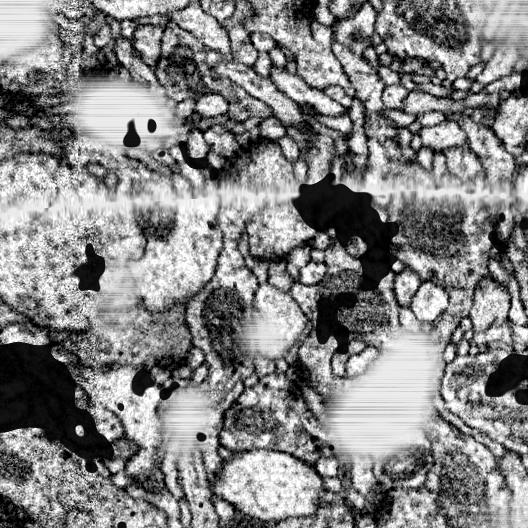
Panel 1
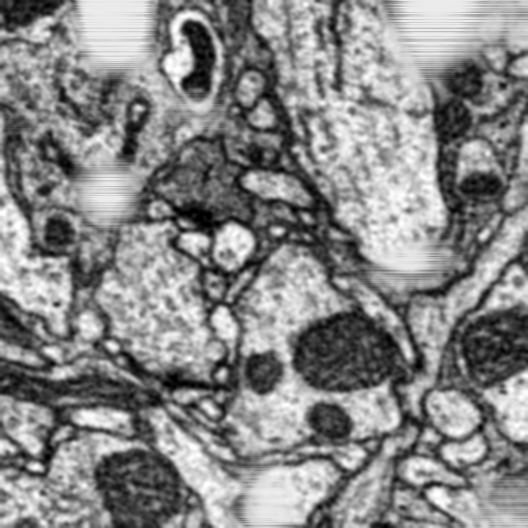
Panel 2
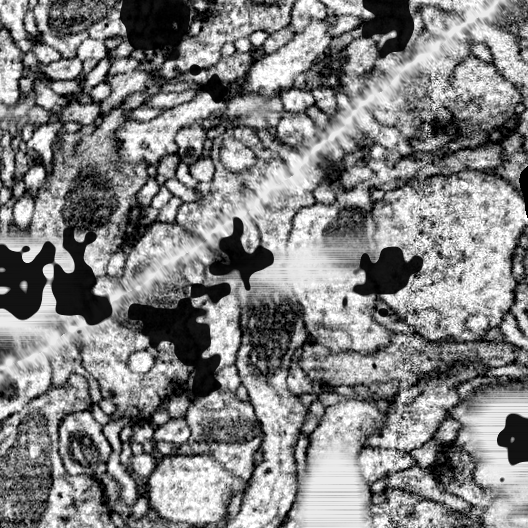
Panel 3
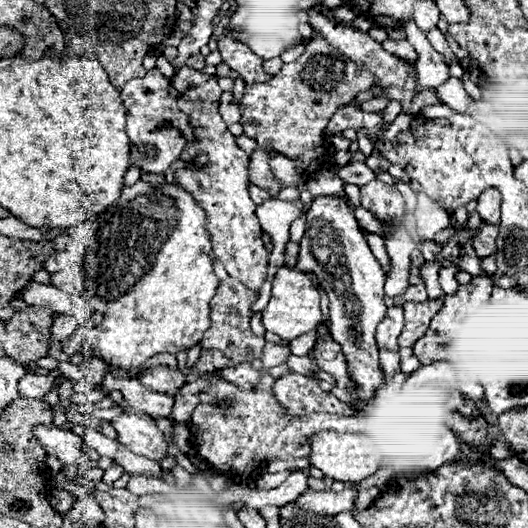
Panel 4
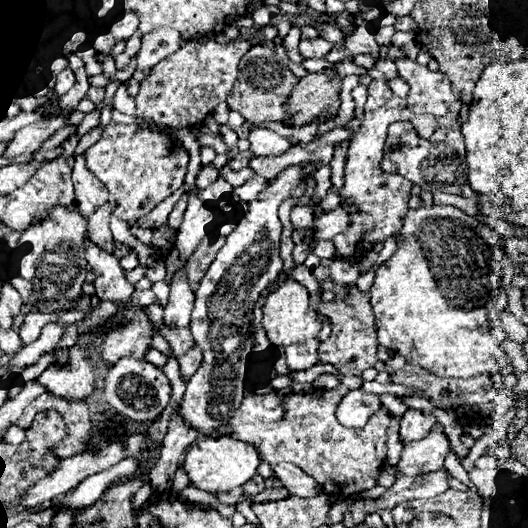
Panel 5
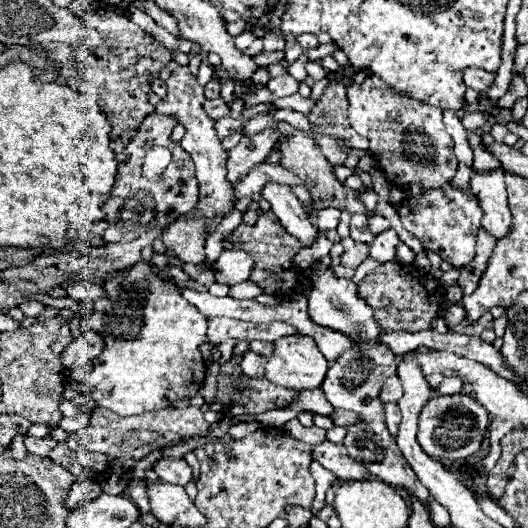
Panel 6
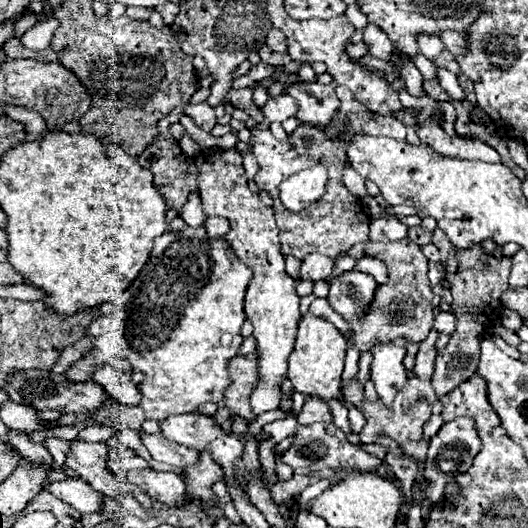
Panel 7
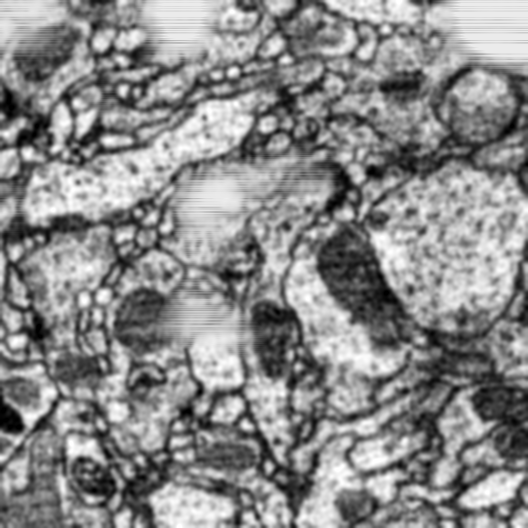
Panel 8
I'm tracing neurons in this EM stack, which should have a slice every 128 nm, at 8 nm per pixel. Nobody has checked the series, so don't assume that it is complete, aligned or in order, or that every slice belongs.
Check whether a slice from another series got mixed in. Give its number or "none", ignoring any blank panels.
2

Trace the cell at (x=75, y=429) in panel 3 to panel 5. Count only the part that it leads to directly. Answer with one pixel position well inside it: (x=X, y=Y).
(x=136, y=389)

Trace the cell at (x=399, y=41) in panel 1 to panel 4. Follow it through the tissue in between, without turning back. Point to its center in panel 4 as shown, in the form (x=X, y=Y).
(x=507, y=47)

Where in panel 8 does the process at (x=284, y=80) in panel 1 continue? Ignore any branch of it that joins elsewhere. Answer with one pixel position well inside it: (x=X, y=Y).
(x=110, y=141)

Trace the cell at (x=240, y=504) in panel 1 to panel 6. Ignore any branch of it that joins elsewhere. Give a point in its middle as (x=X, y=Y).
(x=369, y=509)

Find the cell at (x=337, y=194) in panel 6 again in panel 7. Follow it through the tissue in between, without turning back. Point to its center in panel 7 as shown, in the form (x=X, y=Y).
(x=242, y=98)

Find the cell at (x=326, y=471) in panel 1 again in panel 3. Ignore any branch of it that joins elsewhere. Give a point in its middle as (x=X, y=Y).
(x=140, y=466)

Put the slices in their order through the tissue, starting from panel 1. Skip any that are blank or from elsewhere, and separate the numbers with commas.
1, 3, 8, 7, 4, 5, 6

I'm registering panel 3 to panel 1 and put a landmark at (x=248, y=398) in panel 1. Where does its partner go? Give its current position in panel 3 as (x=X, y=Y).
(x=246, y=403)

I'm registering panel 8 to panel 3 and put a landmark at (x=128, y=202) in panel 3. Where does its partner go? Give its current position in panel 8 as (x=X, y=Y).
(x=114, y=238)

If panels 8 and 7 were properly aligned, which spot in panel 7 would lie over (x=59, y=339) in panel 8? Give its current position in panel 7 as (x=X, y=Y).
(x=473, y=331)

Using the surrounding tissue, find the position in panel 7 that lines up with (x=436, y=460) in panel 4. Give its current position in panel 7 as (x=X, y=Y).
(x=474, y=511)

